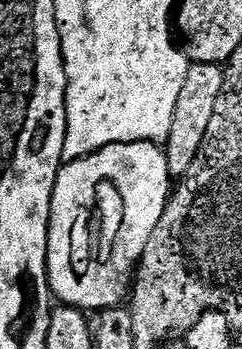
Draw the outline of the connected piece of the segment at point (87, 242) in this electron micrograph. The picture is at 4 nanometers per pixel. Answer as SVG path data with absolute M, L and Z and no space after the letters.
M114 143L82 159L67 161L58 172L50 207L47 272L53 297L85 312L119 307L129 295L134 271L163 217L171 191L166 153L156 144Z

